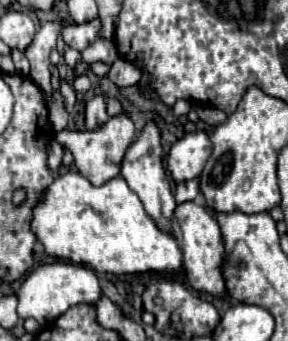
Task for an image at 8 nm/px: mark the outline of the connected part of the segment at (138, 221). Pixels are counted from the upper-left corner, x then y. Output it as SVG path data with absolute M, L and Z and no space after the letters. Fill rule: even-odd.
M61 172L55 182L45 190L41 202L33 210L33 232L43 242L49 256L69 260L73 264L83 264L95 272L109 274L141 274L141 272L161 272L171 274L181 270L181 250L173 234L159 230L155 220L145 212L139 196L127 186L123 176L115 176L103 186L93 186L79 172Z

